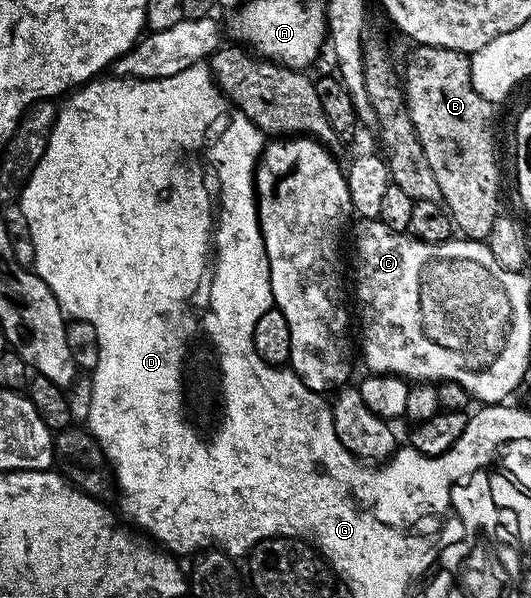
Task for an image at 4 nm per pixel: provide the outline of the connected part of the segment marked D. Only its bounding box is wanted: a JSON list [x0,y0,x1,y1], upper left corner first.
[20,62,332,553]

